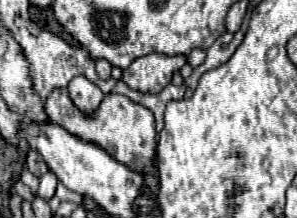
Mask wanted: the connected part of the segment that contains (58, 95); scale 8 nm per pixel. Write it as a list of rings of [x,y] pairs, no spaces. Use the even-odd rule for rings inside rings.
[[[67,88],[63,90],[53,90],[49,96],[47,96],[47,102],[45,102],[45,110],[49,114],[49,118],[57,124],[61,124],[67,132],[71,132],[73,136],[85,140],[85,142],[91,142],[91,144],[97,144],[99,148],[103,148],[111,158],[115,158],[117,162],[125,164],[127,168],[131,170],[137,170],[137,172],[149,172],[153,174],[155,178],[159,176],[157,174],[157,168],[153,166],[153,160],[155,160],[155,118],[153,114],[145,108],[145,106],[139,106],[137,102],[131,102],[127,96],[123,94],[107,94],[103,98],[103,102],[99,104],[99,108],[87,116],[83,114],[69,98],[69,92]]]

